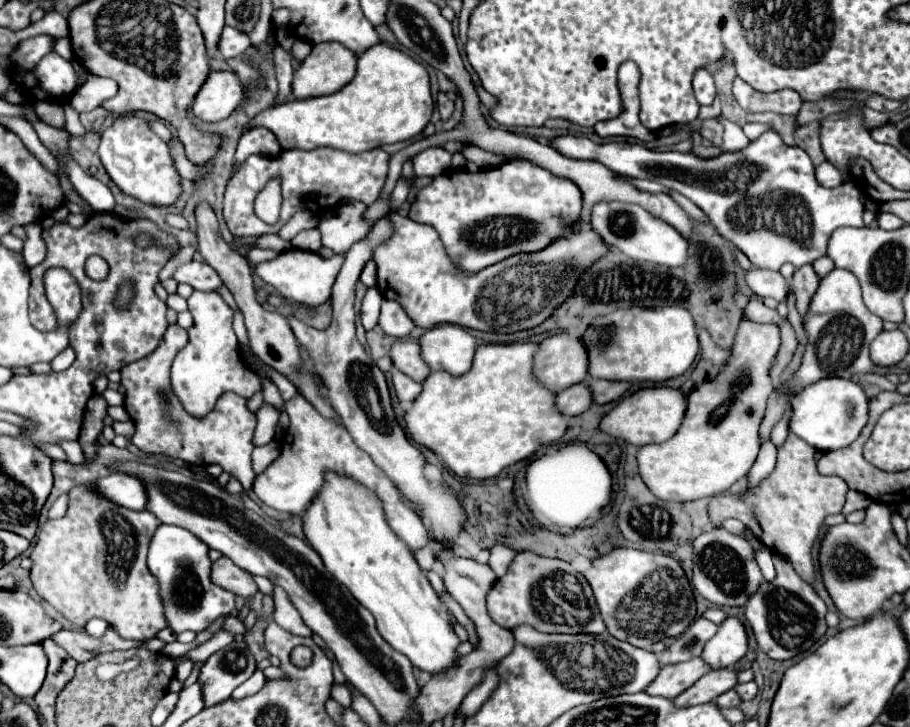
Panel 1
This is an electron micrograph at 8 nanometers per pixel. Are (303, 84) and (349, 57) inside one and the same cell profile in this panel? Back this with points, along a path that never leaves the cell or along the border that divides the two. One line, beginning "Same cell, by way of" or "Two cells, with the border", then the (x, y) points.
Same cell, by way of (326, 65)

